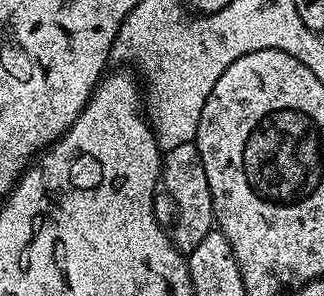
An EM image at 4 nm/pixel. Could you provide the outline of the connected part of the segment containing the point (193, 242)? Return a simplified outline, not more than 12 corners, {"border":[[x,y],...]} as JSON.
{"border":[[195,143],[162,157],[161,186],[178,212],[172,238],[188,253],[215,230]]}

